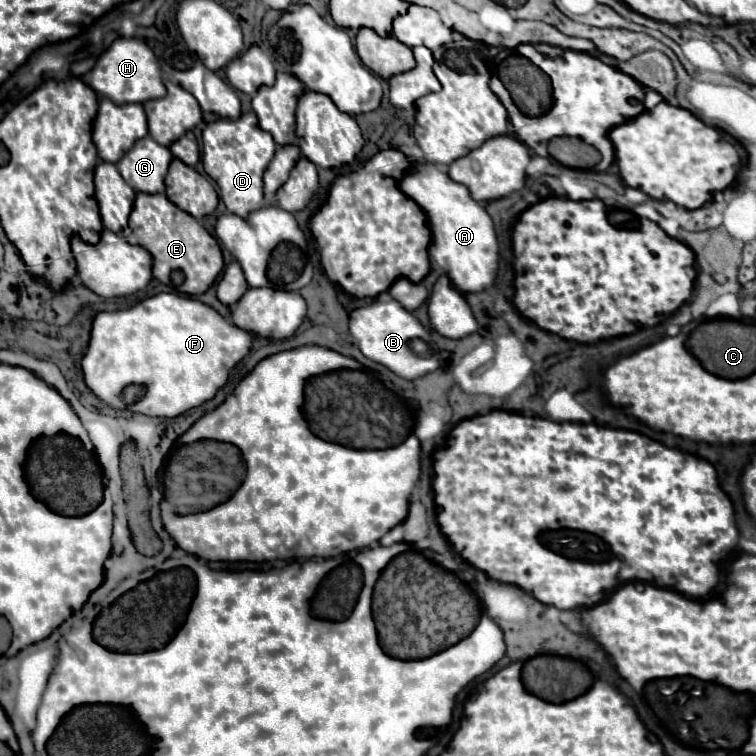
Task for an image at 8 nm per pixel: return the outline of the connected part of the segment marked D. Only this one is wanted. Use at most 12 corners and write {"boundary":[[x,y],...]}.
{"boundary":[[245,113],[203,129],[203,169],[239,217],[263,207],[273,137]]}

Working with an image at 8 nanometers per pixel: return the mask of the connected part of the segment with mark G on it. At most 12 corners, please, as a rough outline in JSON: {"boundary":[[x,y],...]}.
{"boundary":[[149,135],[117,163],[135,191],[165,193],[173,153]]}

